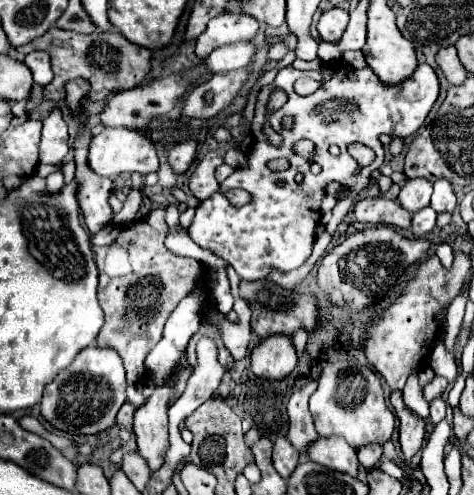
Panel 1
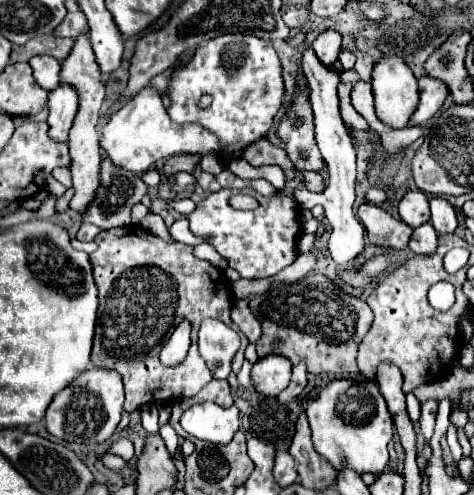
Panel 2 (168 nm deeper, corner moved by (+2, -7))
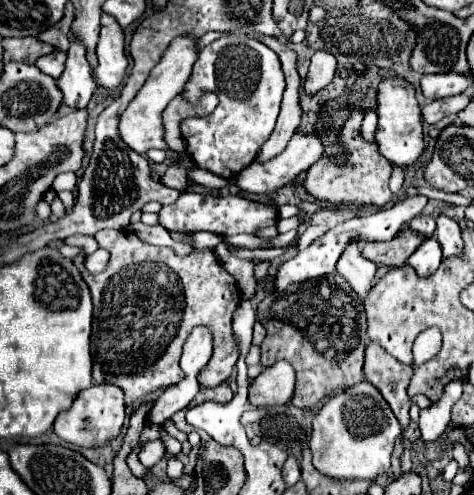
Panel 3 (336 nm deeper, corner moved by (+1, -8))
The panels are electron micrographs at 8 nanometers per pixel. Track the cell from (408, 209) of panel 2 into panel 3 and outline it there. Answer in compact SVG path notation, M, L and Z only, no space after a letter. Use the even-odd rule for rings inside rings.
M416 216L412 222L410 222L410 228L414 230L414 232L418 232L420 236L424 236L424 238L430 238L430 236L434 236L434 230L436 230L436 222L434 222L434 218L432 216Z

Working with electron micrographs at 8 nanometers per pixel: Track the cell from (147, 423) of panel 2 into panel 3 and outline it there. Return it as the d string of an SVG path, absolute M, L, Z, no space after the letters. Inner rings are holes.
M160 429L160 437L162 442L164 442L164 445L166 446L166 450L169 454L173 456L178 456L178 454L182 450L182 444L170 436L167 432L165 432L164 429Z

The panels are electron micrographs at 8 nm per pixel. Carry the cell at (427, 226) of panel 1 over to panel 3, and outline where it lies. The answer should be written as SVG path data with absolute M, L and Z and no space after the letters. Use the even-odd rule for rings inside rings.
M426 238L422 242L422 246L408 258L408 264L416 270L418 276L430 276L438 270L442 262L442 250L440 244L436 242L436 238Z

